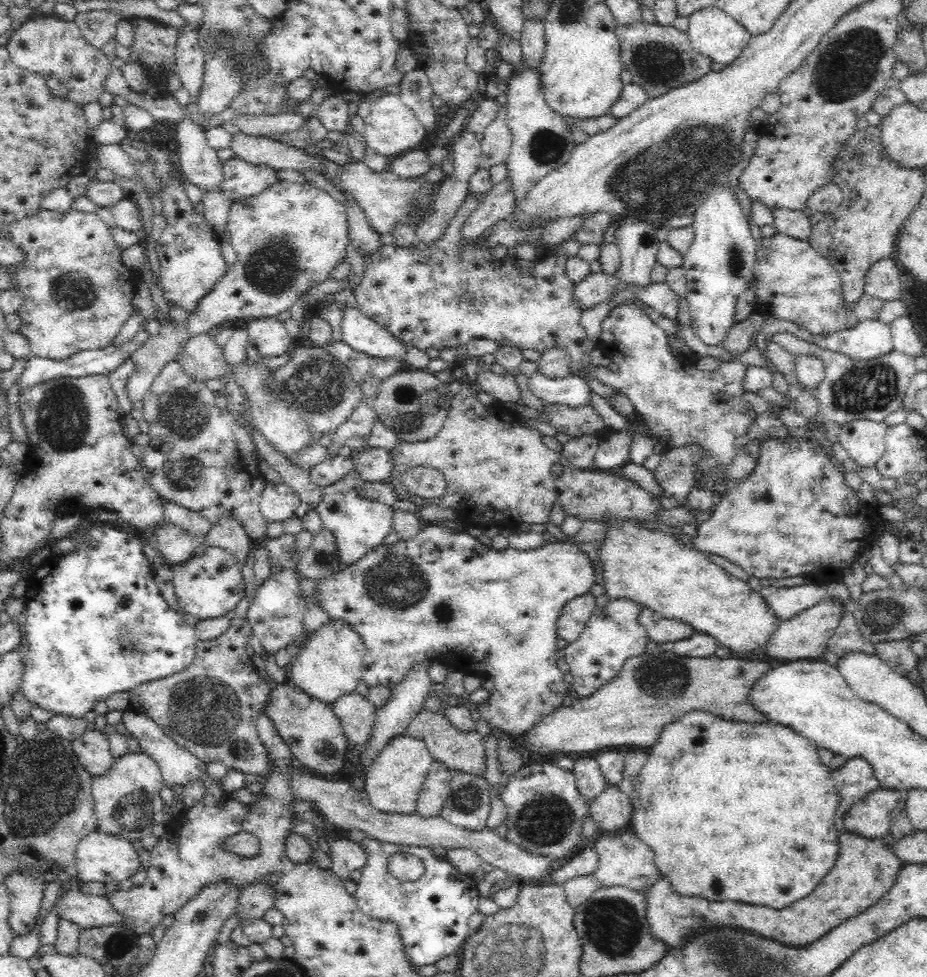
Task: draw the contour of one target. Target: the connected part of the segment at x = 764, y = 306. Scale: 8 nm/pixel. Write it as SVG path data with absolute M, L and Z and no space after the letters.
M776 233L771 237L764 237L757 242L756 262L753 268L751 286L755 288L756 306L753 314L759 314L764 320L786 320L792 324L802 326L810 332L812 338L826 338L834 332L856 326L857 322L870 319L877 320L883 300L869 297L866 293L855 303L848 303L844 299L844 291L839 274L833 266L818 254L810 241L792 238L790 235Z

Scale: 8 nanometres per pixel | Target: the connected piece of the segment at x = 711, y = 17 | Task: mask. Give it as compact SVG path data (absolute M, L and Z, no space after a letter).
M716 6L692 13L687 33L698 52L725 66L740 56L752 38L740 21Z

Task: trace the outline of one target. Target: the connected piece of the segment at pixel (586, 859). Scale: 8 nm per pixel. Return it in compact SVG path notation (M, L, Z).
M588 847L573 856L562 868L550 871L543 882L562 886L567 880L591 875L596 870L598 859L597 852L593 847Z

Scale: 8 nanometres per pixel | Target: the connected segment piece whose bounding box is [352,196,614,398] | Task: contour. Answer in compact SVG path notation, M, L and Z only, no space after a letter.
M471 196L466 197L445 238L430 248L386 245L382 246L382 250L378 250L372 258L363 260L363 277L360 284L352 288L358 308L364 315L368 315L368 318L387 328L403 344L417 347L422 351L430 347L440 351L445 348L456 348L466 345L469 340L476 337L486 337L498 344L508 341L521 351L532 349L541 353L556 345L566 347L571 355L573 374L578 375L592 391L607 398L614 392L614 388L602 383L594 375L595 367L590 362L594 344L579 325L582 310L571 302L574 284L567 279L565 273L567 256L558 249L558 245L550 246L542 240L521 242L508 247L506 256L499 264L500 267L494 267L493 259L487 250L481 250L473 244L461 246L459 240L466 220L478 206L479 200Z

